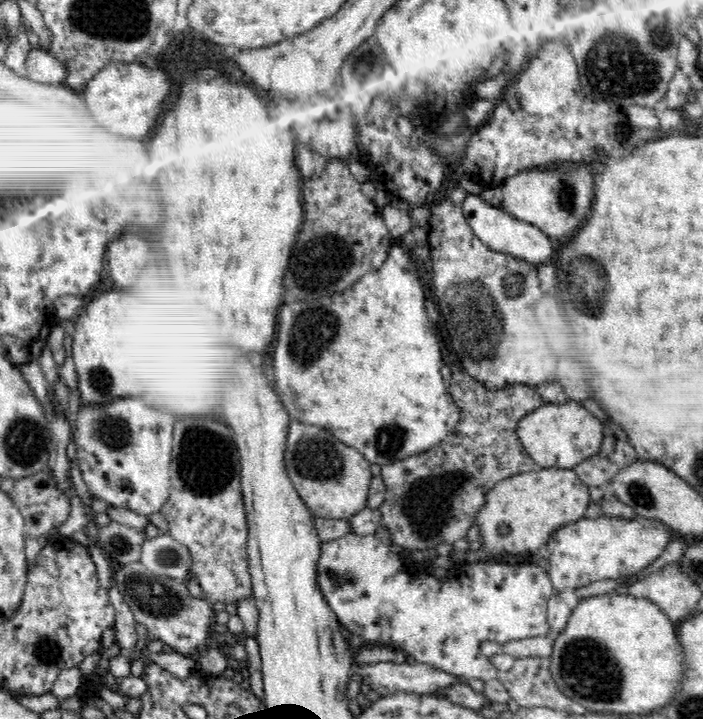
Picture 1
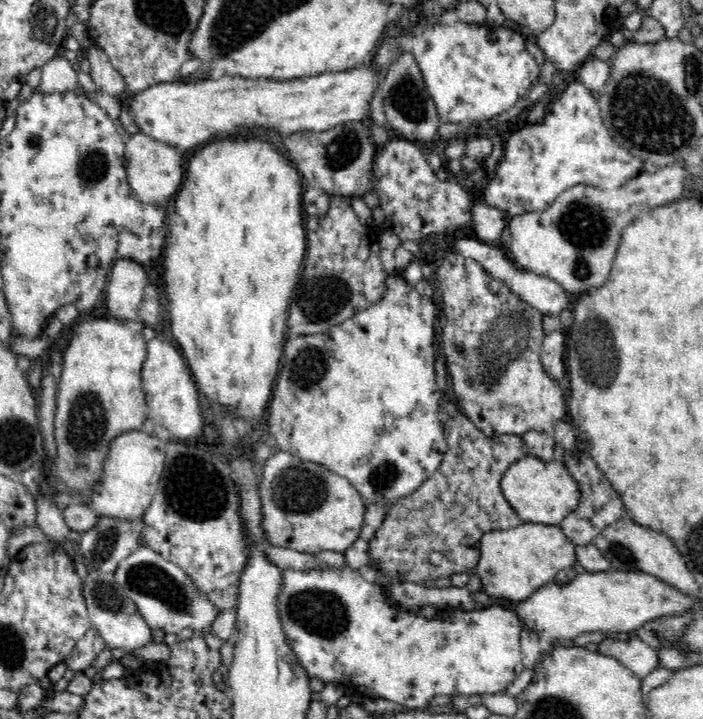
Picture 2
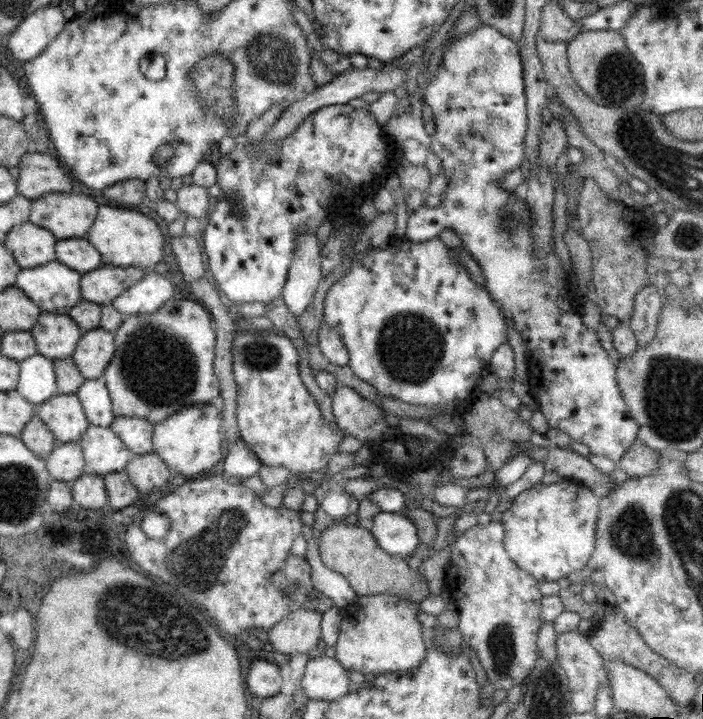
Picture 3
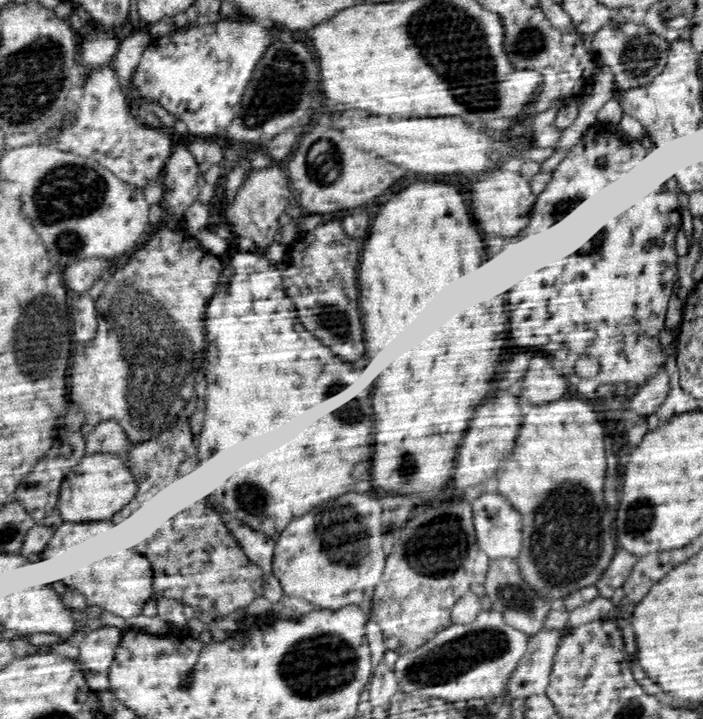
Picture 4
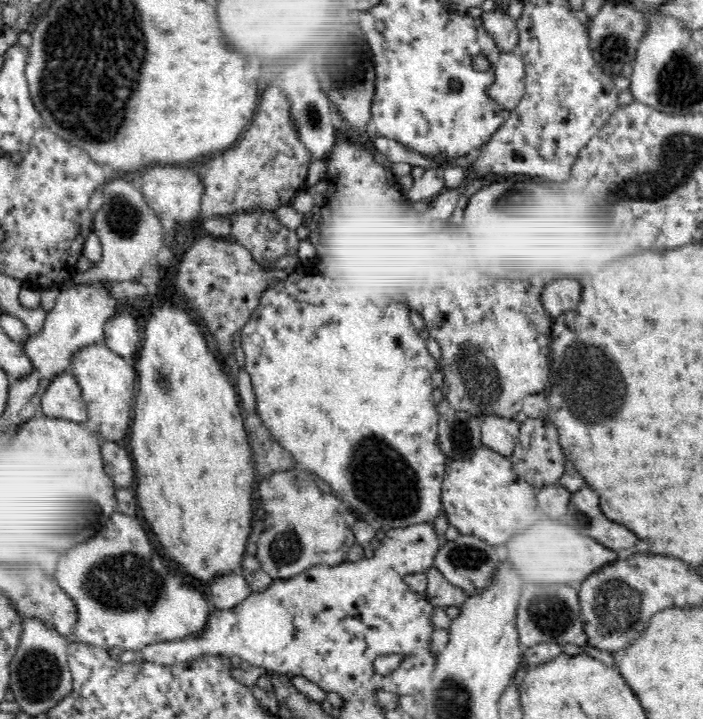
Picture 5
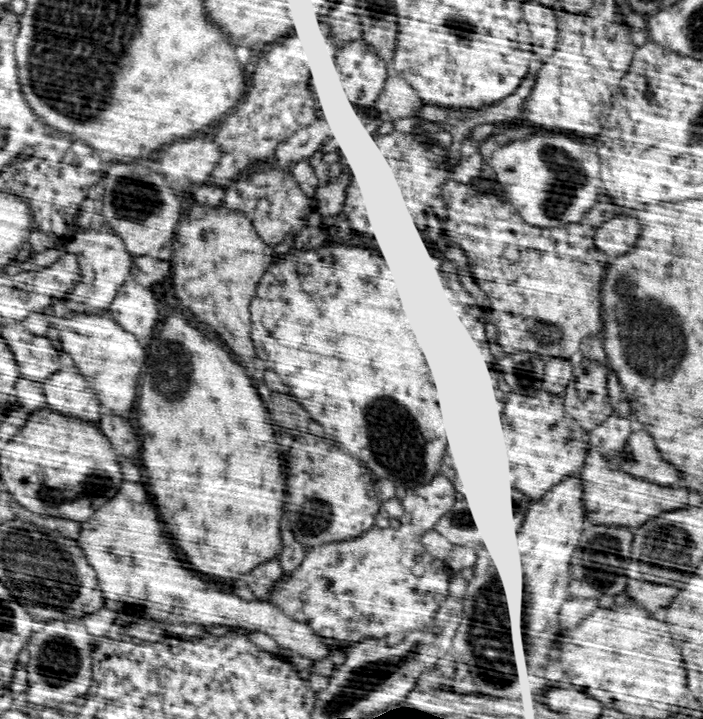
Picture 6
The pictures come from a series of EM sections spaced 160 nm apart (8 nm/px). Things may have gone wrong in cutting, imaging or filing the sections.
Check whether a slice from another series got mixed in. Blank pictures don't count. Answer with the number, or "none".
3

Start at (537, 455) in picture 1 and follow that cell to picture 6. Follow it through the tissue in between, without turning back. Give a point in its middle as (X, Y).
(536, 444)

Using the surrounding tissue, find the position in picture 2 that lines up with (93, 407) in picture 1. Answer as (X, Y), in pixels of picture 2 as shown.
(92, 423)

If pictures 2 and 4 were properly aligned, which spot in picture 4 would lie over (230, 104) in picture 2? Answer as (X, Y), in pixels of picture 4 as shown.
(438, 138)

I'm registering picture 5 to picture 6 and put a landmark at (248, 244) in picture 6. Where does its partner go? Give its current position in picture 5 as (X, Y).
(244, 269)

